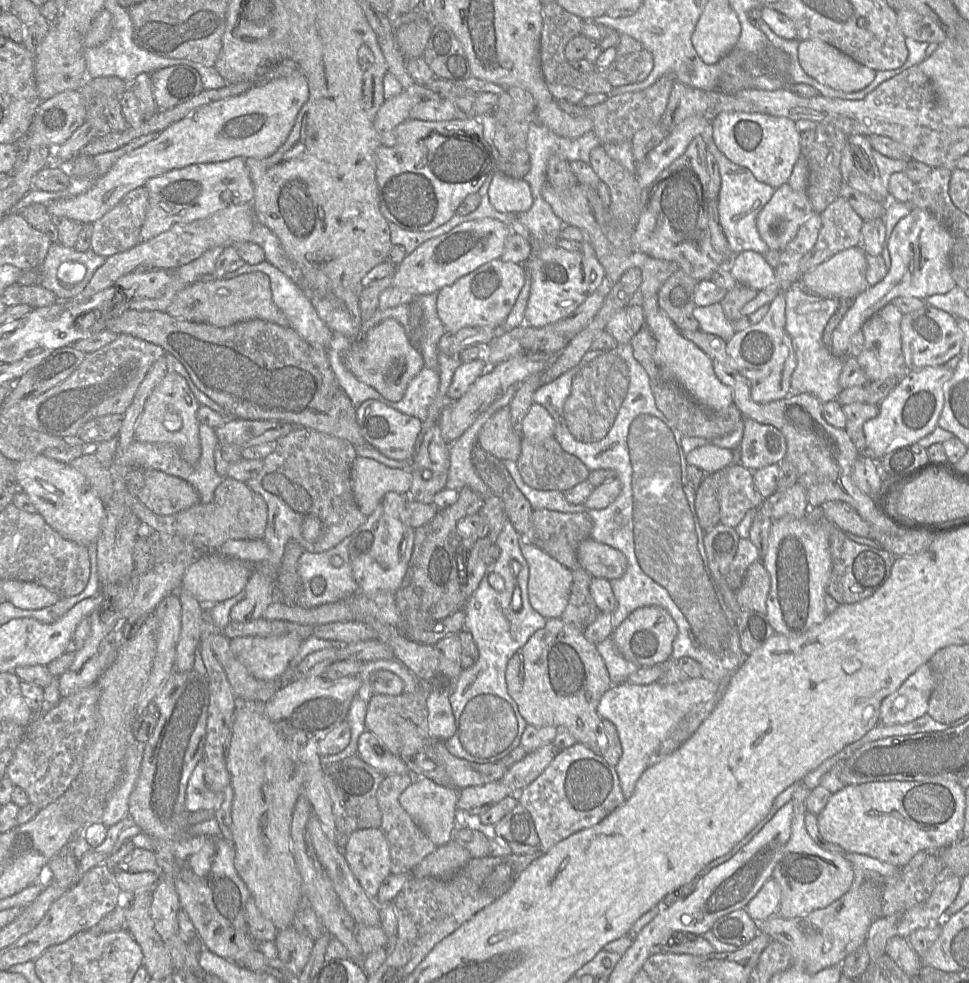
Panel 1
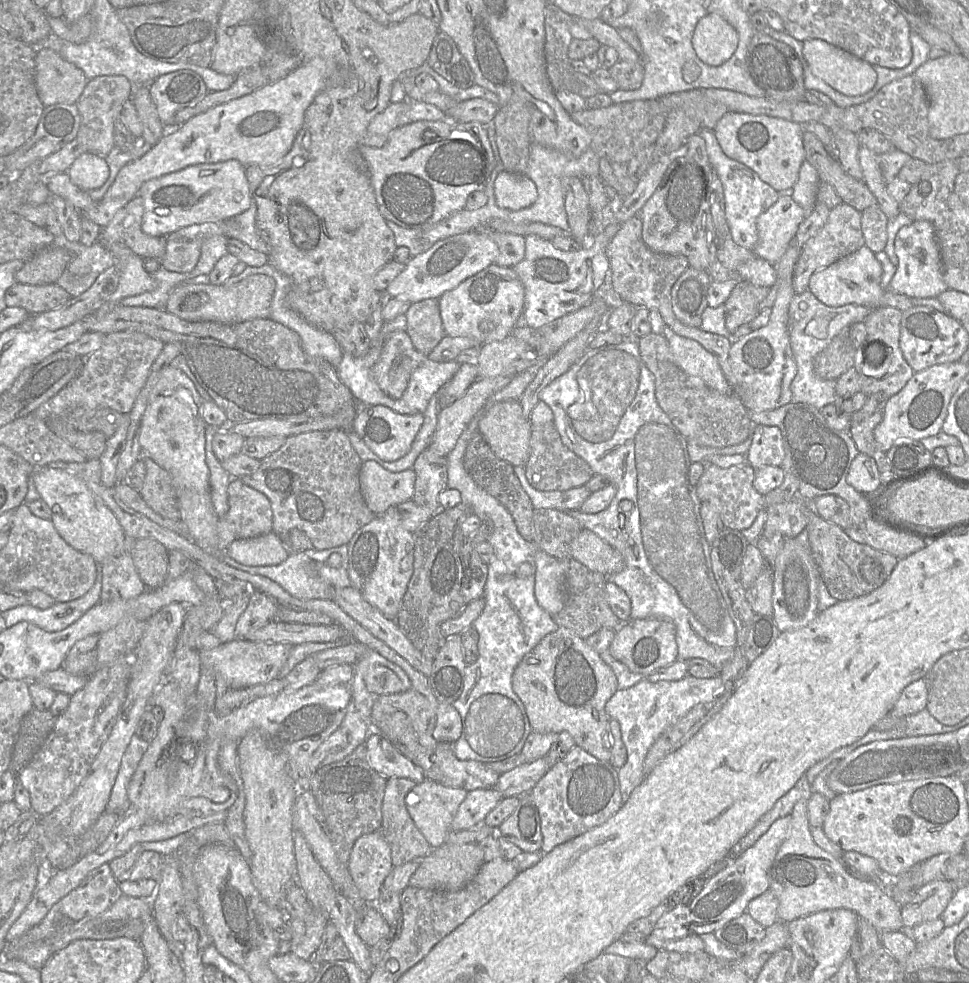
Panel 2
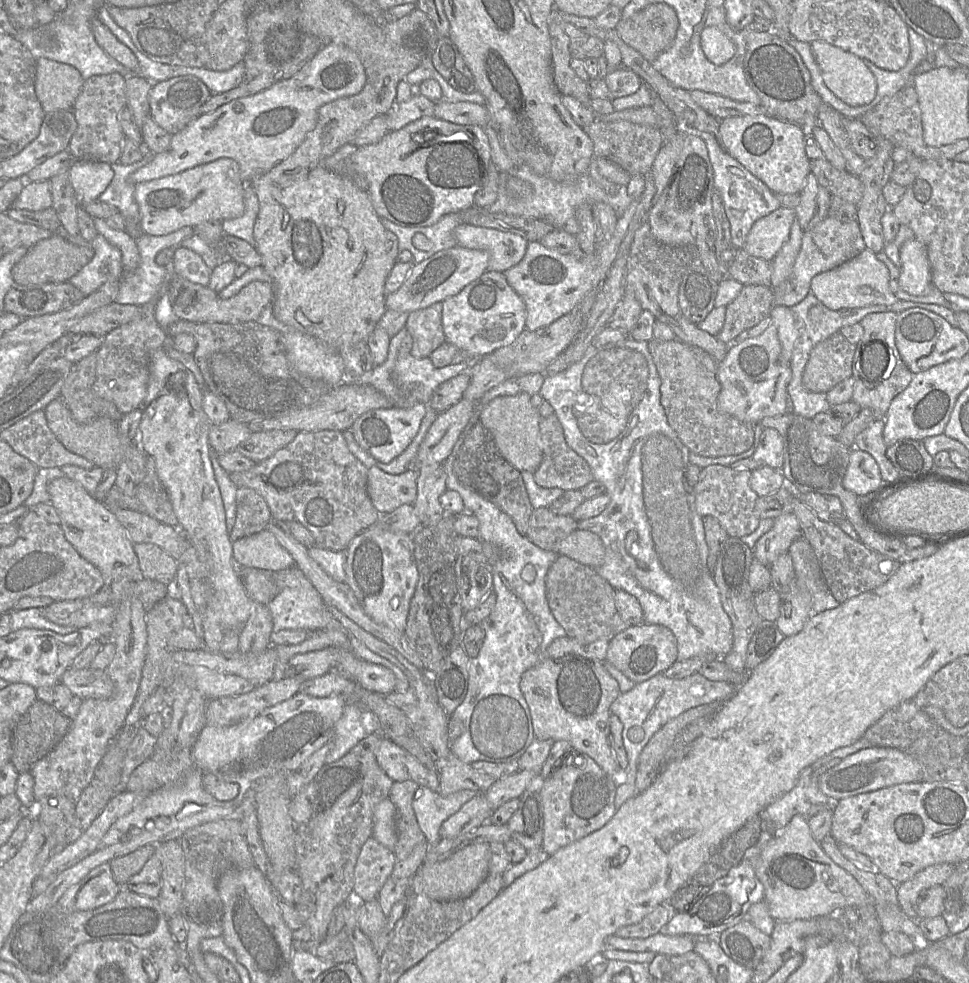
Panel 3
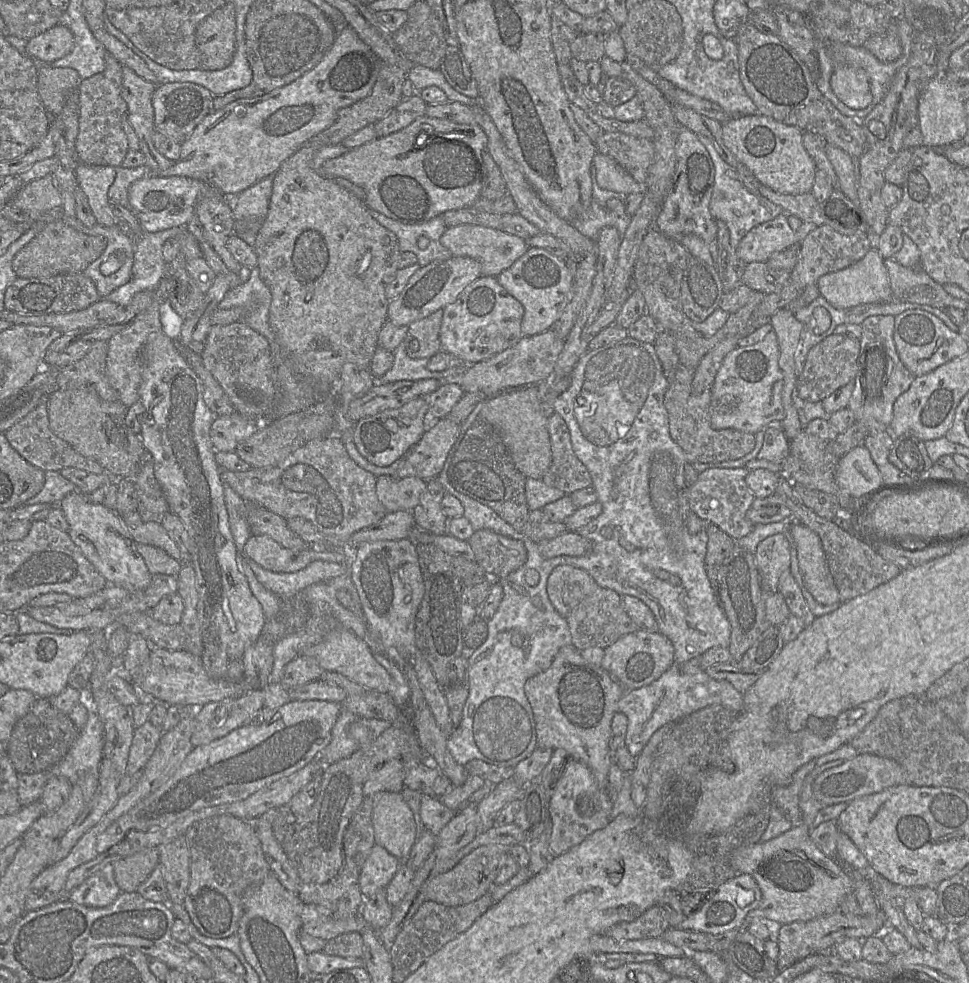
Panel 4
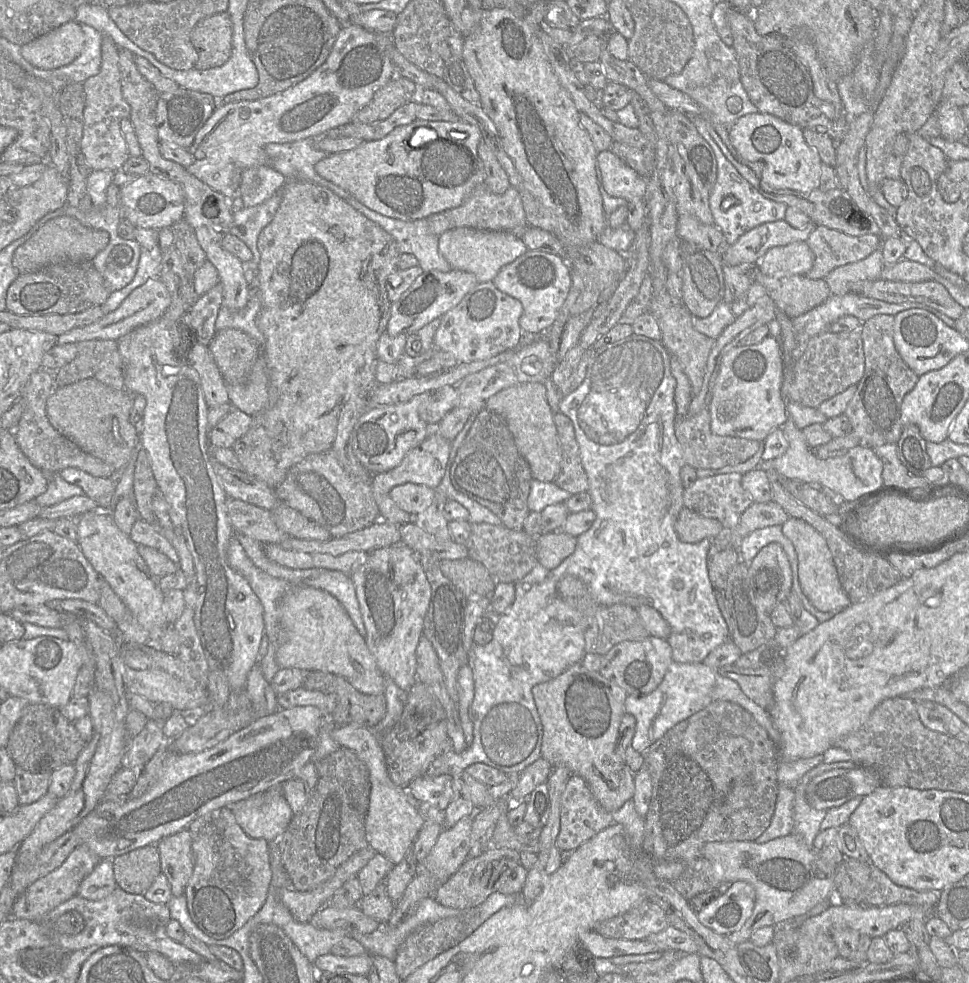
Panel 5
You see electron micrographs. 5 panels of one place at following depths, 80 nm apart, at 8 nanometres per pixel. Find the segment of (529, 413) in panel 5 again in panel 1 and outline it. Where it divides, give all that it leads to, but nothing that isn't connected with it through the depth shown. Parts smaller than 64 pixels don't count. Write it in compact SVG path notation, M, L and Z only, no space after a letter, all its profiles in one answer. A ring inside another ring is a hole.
M509 406L498 410L480 429L478 442L499 460L517 461L522 438L513 429Z

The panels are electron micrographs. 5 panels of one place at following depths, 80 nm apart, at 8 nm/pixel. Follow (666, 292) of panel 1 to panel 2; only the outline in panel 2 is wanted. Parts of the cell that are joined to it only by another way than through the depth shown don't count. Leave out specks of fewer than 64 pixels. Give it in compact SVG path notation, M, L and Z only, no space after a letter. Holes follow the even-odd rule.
M688 267L671 290L672 310L684 325L699 328L702 313L708 307L708 290L712 278L706 270Z

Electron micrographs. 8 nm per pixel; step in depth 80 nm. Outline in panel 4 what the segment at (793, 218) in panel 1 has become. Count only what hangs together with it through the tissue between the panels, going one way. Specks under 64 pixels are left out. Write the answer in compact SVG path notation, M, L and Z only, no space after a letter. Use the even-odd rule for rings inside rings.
M782 212L774 219L753 227L735 248L736 254L747 264L766 262L774 253L798 246L816 227L813 222L804 222L798 230L792 230L788 214Z

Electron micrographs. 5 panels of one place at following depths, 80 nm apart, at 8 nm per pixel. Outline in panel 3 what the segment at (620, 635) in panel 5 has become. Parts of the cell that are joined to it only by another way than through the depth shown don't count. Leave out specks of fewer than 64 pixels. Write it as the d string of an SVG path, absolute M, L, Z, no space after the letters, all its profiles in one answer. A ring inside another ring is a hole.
M565 555L558 556L546 576L546 598L553 616L564 628L567 636L585 647L600 639L610 642L631 626L621 618L616 608L615 591L594 568Z

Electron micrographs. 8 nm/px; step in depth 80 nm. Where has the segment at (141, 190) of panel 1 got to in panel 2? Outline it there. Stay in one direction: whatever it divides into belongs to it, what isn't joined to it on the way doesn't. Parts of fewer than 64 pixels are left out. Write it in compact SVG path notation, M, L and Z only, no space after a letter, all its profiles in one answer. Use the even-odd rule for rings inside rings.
M136 195L118 210L110 223L103 227L98 241L109 249L114 243L121 243L142 258L161 260L165 255L165 237L152 237L142 229L144 201Z

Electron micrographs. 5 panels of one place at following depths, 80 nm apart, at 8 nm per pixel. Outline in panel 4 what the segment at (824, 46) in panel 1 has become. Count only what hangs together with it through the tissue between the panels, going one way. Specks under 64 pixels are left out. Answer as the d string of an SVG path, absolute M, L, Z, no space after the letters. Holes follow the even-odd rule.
M831 50L829 57L833 62L830 87L837 98L851 109L867 107L872 101L872 93L866 73L851 66L838 66Z

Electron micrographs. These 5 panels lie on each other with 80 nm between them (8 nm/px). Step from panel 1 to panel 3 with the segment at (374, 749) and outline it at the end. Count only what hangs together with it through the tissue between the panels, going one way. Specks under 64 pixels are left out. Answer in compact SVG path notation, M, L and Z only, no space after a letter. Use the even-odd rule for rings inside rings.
M383 737L377 750L376 760L382 770L395 781L414 781L419 787L439 791L440 779L437 771L426 768L413 755L386 737Z

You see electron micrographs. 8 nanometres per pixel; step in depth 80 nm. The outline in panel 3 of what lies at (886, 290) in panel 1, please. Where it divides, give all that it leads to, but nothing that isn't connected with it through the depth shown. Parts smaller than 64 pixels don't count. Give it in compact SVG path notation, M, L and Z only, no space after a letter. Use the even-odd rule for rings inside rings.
M916 238L905 241L900 248L901 268L899 286L912 295L922 295L932 278L926 247Z

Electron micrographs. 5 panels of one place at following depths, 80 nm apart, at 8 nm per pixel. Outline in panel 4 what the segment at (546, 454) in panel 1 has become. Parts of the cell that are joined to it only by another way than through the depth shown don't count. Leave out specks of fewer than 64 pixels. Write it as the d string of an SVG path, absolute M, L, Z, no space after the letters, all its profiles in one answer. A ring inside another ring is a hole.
M554 412L547 417L547 426L551 444L551 463L542 481L566 494L592 485L588 469L573 450L570 431L564 419Z

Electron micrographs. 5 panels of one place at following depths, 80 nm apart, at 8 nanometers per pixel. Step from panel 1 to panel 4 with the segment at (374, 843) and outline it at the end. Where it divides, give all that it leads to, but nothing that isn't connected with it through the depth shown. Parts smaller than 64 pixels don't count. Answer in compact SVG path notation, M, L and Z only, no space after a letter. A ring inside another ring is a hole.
M375 844L358 877L357 885L363 898L368 899L380 889L385 889L401 863L395 856Z

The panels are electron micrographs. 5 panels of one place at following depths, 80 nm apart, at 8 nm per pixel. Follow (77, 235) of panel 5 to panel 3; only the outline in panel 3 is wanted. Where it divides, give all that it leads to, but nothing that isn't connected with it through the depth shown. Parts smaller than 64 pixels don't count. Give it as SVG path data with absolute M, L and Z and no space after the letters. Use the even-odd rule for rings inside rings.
M53 233L51 237L38 241L27 250L26 254L12 267L12 277L20 285L69 281L93 259L94 254L91 243L88 246L79 246Z

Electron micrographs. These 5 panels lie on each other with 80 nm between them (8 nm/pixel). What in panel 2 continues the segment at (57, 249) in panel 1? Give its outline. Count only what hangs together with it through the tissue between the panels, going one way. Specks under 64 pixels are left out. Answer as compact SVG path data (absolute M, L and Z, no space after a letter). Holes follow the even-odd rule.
M62 233L55 236L52 244L67 250L71 255L69 264L56 284L72 297L88 290L103 271L115 265L114 256L99 241L85 246L80 242L68 241Z

